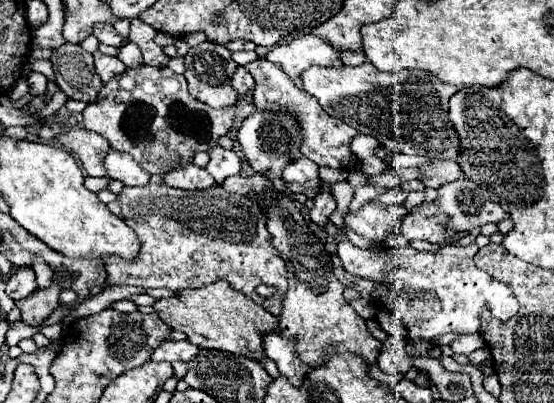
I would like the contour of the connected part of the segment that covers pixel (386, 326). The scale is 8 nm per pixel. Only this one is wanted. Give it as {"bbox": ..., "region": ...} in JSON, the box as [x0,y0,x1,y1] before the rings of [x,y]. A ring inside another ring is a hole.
{"bbox":[337,239,519,341],"region":[[[341,239],[337,247],[337,255],[341,257],[343,269],[347,273],[385,285],[393,285],[395,281],[401,283],[389,293],[389,297],[381,298],[375,315],[379,327],[388,336],[407,339],[413,331],[413,337],[429,341],[445,333],[477,333],[479,315],[483,309],[489,309],[502,321],[507,321],[519,311],[519,303],[513,291],[475,267],[473,257],[479,251],[477,245],[445,245],[435,253],[415,251],[407,245],[379,253],[371,249],[359,249],[349,239]]]}

